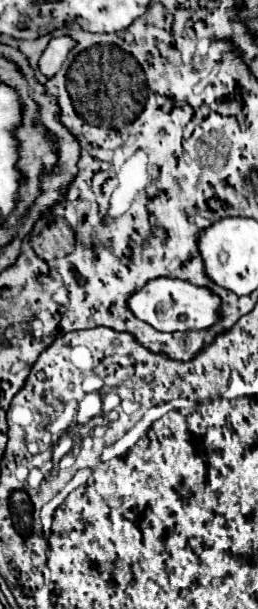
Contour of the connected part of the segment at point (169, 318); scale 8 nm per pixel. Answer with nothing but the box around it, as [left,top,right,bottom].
[127,278,221,332]

